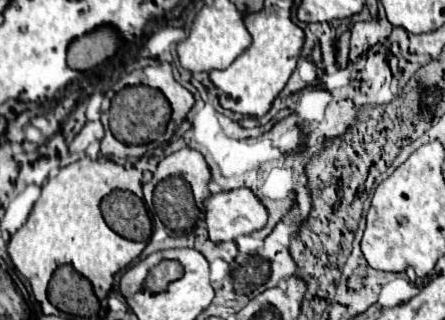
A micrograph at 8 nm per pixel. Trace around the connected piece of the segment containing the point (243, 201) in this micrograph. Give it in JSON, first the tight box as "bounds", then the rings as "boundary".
{"bounds":[204,189,268,241],"boundary":[[[232,189],[232,191],[222,191],[216,195],[210,195],[204,201],[206,207],[206,229],[210,233],[212,241],[234,241],[240,235],[248,235],[252,231],[258,231],[266,225],[268,221],[268,211],[262,205],[262,201],[250,191],[250,189]]]}

